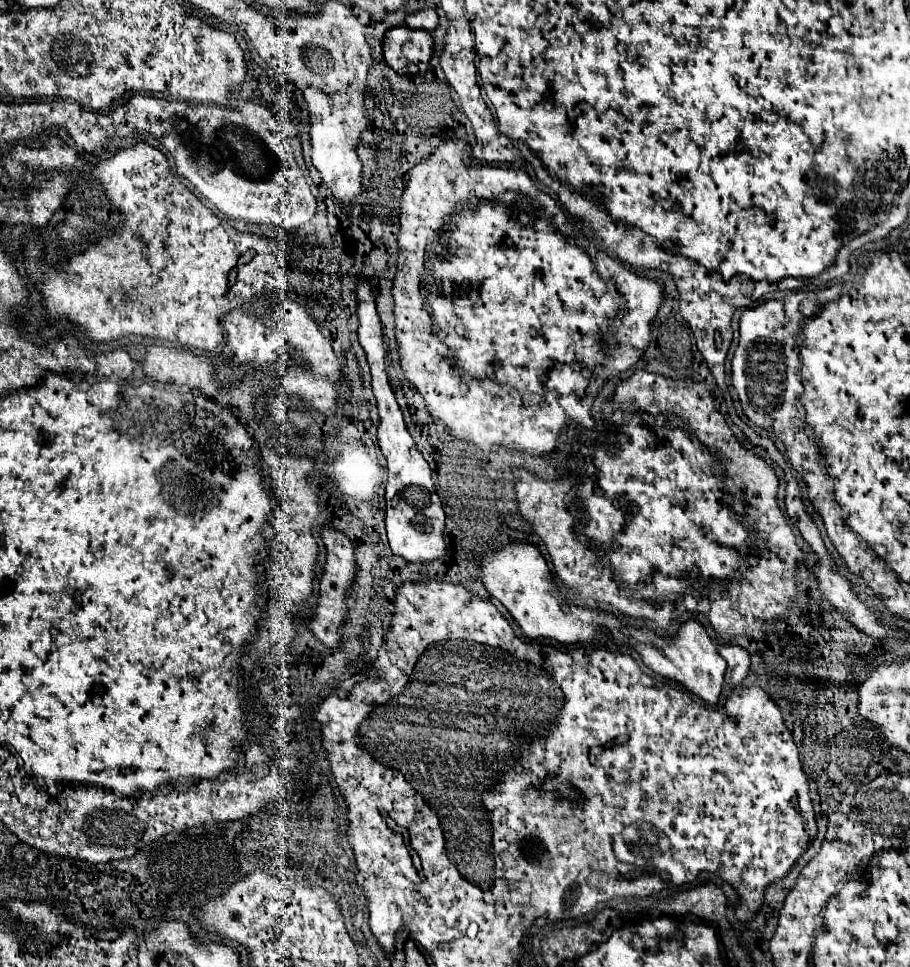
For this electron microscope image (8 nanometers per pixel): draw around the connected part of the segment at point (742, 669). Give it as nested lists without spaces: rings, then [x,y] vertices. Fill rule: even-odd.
[[[719,645],[719,655],[727,661],[725,679],[731,685],[741,683],[749,675],[749,653],[739,645]]]

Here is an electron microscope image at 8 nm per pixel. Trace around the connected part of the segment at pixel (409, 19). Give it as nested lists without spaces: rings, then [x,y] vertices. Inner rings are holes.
[[[429,7],[415,11],[411,15],[405,17],[405,25],[411,29],[425,29],[425,31],[433,31],[437,27],[437,13]]]

